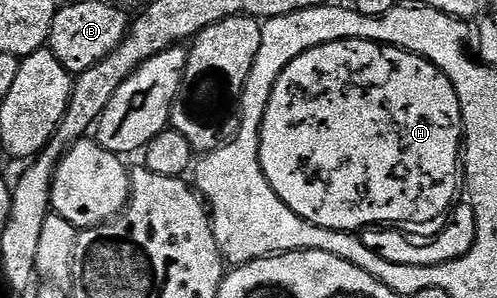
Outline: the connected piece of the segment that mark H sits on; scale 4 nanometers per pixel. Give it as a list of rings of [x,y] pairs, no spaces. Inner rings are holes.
[[[345,38],[339,42],[306,50],[292,64],[280,72],[274,82],[272,96],[268,100],[268,108],[264,112],[262,131],[260,132],[260,164],[268,184],[304,220],[314,226],[328,230],[358,232],[363,228],[372,228],[381,224],[400,224],[396,222],[420,222],[424,215],[432,210],[449,211],[455,205],[454,193],[460,190],[460,147],[463,145],[462,109],[456,96],[456,88],[452,88],[452,80],[436,68],[426,58],[414,54],[410,50],[401,50],[398,46],[383,46],[381,42],[369,42],[359,38]]]

